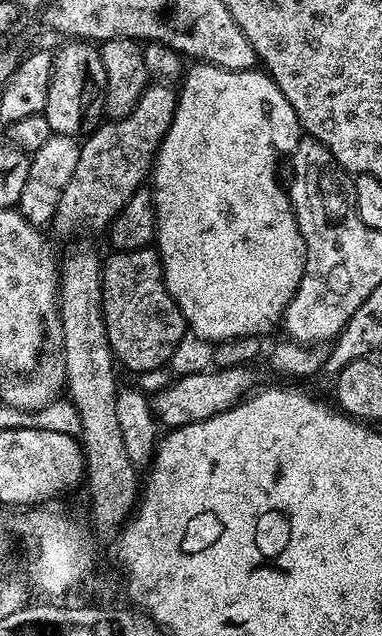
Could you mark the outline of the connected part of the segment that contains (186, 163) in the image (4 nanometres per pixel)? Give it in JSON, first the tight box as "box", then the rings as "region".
{"box":[153,62,307,342],"region":[[[202,62],[196,63],[195,68],[186,69],[185,75],[182,77],[181,83],[183,82],[183,89],[180,87],[177,92],[177,99],[175,101],[175,113],[173,114],[173,124],[169,126],[169,130],[165,134],[165,138],[161,142],[159,147],[159,153],[155,155],[155,162],[153,165],[153,191],[155,193],[155,209],[159,211],[159,231],[157,233],[157,251],[159,253],[159,260],[163,263],[163,280],[167,284],[169,294],[179,304],[179,309],[183,311],[183,319],[186,327],[190,331],[199,335],[201,339],[210,342],[222,342],[224,340],[232,340],[238,336],[257,336],[260,338],[266,337],[266,332],[271,332],[276,327],[280,327],[283,319],[283,313],[287,310],[287,303],[295,297],[295,292],[299,289],[299,283],[303,277],[303,261],[307,259],[307,247],[305,242],[301,238],[301,230],[297,226],[295,221],[295,212],[291,208],[291,198],[286,187],[283,188],[279,185],[279,159],[282,156],[285,158],[290,157],[292,152],[296,150],[299,139],[301,137],[301,125],[298,118],[295,116],[293,106],[289,106],[289,102],[285,98],[285,94],[281,94],[281,90],[276,86],[274,80],[267,75],[266,71],[263,70],[252,70],[249,72],[234,72],[228,68],[219,68],[216,64],[204,64]]]}

